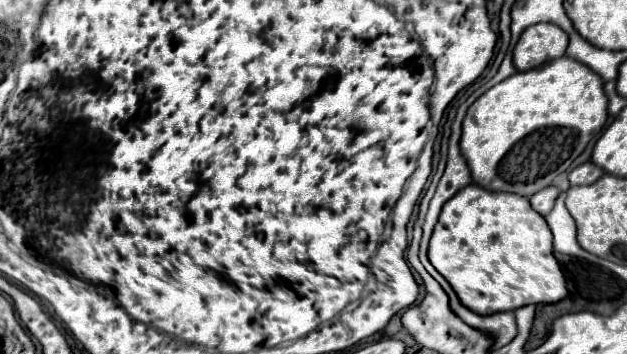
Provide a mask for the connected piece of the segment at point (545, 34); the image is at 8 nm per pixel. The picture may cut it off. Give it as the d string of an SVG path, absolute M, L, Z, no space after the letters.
M537 23L521 35L513 49L513 65L517 71L529 71L545 61L565 55L567 33L553 23Z

